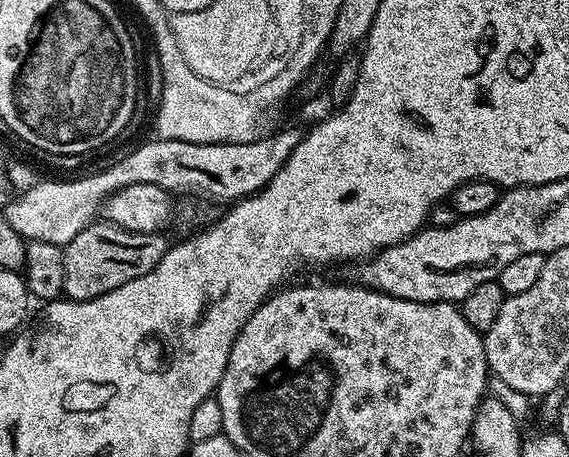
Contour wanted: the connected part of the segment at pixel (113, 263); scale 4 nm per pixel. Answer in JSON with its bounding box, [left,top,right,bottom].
[63,219,167,301]

